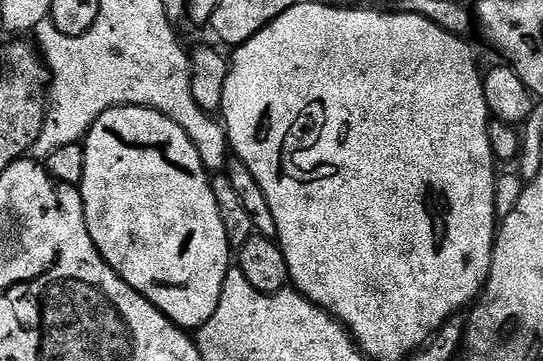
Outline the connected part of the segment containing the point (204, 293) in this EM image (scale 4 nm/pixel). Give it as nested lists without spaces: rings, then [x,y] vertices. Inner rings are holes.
[[[115,106],[106,110],[82,143],[85,176],[81,183],[85,224],[101,256],[149,304],[153,304],[174,326],[198,331],[217,312],[225,276],[233,268],[233,248],[217,212],[211,187],[212,175],[201,164],[201,156],[189,136],[176,122],[147,106]]]

